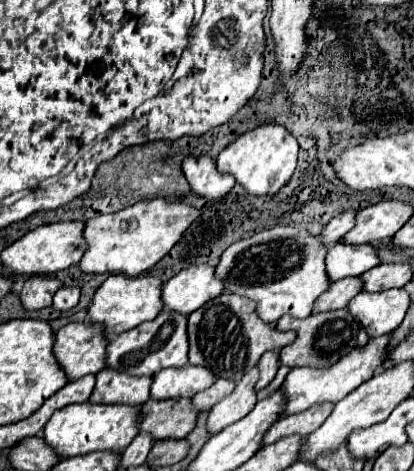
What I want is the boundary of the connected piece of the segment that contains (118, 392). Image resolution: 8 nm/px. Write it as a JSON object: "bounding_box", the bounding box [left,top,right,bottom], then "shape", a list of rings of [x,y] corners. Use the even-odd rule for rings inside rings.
{"bounding_box":[90,368,152,406],"shape":[[[104,368],[96,374],[96,386],[90,402],[142,406],[150,398],[150,384],[152,378],[148,376],[130,376],[114,368]]]}

